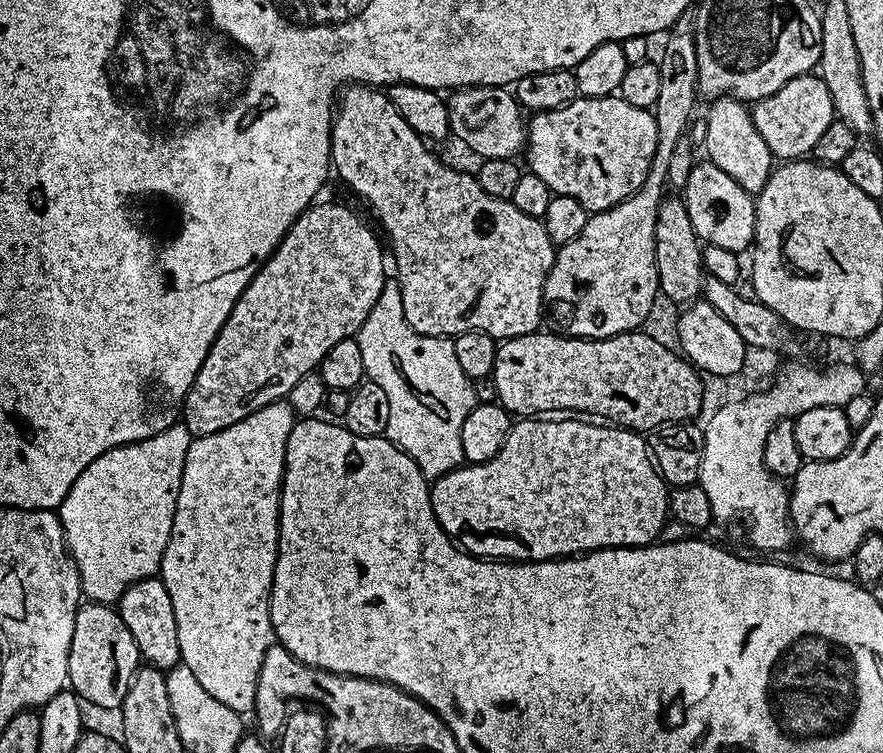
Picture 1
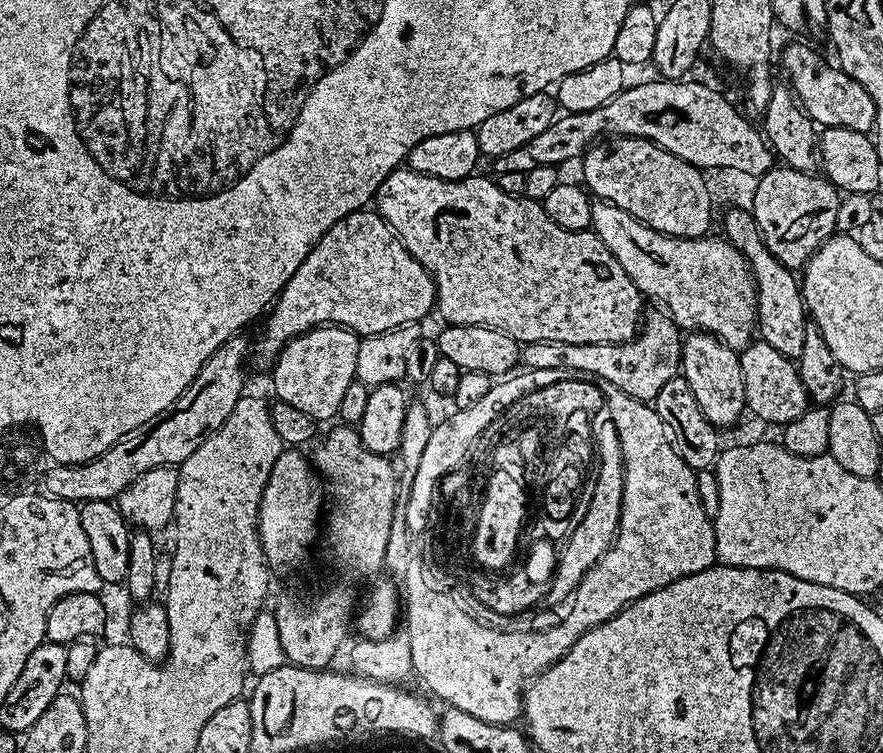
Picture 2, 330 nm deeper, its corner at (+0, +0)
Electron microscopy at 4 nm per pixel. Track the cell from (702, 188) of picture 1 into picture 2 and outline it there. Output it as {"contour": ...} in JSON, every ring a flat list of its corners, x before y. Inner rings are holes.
{"contour":[[739,206,729,207,724,216,723,235,742,253,752,272,752,281,756,284,756,323,759,339,765,340,778,354,787,360,795,361,806,346,806,326,810,322,804,306,804,294,797,273,787,268,764,245,762,234,756,225,751,211]]}

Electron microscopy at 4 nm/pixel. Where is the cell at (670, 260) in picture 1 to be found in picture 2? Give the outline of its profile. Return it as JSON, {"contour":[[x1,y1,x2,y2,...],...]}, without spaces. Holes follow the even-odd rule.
{"contour":[[689,331,682,340,680,372,686,382,690,382,690,390,694,398,698,398,698,406,702,406,702,414,706,414,708,421,717,429,731,429,745,415,742,366,737,349,722,343,717,336,711,336,708,332]]}

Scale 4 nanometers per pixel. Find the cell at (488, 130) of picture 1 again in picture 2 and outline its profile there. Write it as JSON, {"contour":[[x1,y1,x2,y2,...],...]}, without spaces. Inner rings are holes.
{"contour":[[593,199,592,227,596,237,618,258,618,266,630,274,630,282,638,286,641,297,649,301,657,300,659,307,682,330,708,332,717,336,731,348,742,350,753,339,756,323,756,284,752,281,752,272,748,268,746,258,727,238,712,240,701,238,687,240,677,236,667,236,626,214,626,210,618,210,609,200]]}

